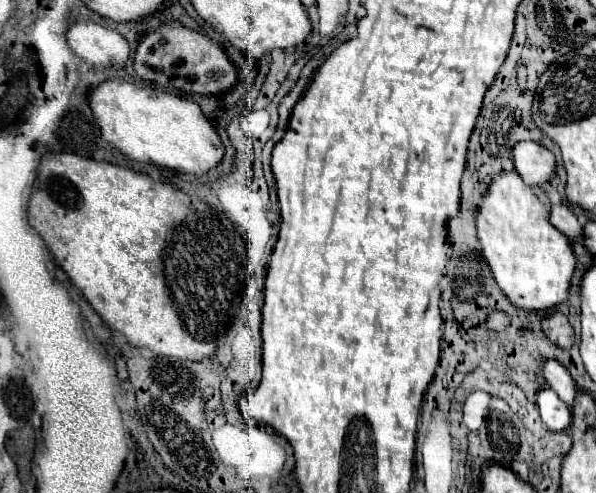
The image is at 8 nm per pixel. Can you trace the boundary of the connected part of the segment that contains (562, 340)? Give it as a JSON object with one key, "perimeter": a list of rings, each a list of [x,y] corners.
{"perimeter":[[[554,313],[550,319],[546,319],[542,323],[542,327],[544,327],[548,339],[554,341],[558,347],[564,347],[564,349],[570,347],[572,337],[574,337],[574,331],[572,331],[568,319],[562,313]]]}

